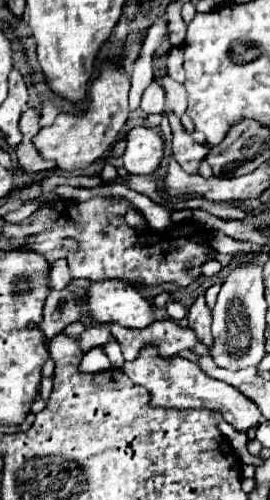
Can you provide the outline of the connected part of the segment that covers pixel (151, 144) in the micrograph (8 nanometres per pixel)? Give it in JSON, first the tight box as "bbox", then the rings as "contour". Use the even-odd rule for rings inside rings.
{"bbox":[123,126,163,174],"contour":[[[135,126],[127,132],[123,166],[129,174],[151,174],[163,158],[163,140],[157,130]]]}

